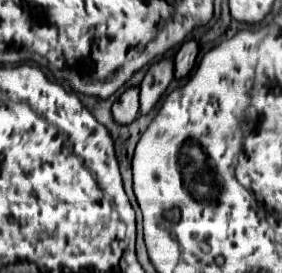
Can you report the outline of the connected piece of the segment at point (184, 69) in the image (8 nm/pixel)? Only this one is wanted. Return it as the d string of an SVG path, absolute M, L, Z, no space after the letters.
M188 40L180 46L180 50L174 56L174 78L186 78L196 62L198 44L194 40Z

